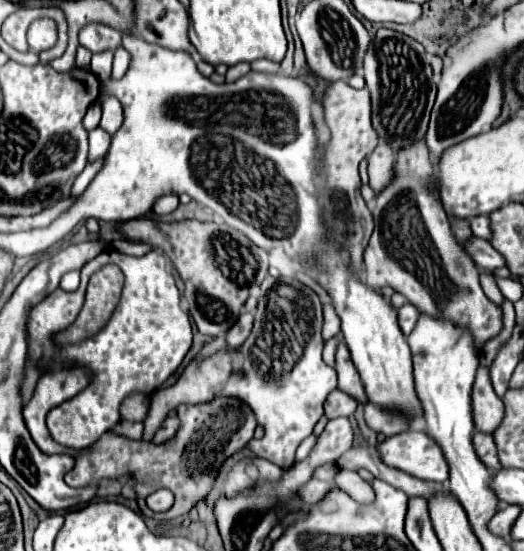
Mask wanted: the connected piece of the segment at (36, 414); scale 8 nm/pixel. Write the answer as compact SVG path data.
M64 368L64 370L56 370L56 372L46 372L46 374L40 376L40 380L38 380L38 384L36 384L36 388L34 388L34 394L32 394L32 398L30 398L30 402L24 406L24 420L26 420L26 426L28 426L28 430L30 430L30 434L32 434L32 440L36 442L36 446L38 446L42 452L46 454L70 454L72 458L76 458L76 456L80 454L78 450L74 450L74 448L64 448L64 446L60 446L58 442L54 442L54 440L50 438L50 432L48 432L48 428L46 428L46 414L48 414L54 406L62 404L66 398L76 396L76 394L86 386L86 382L88 382L88 372L86 372L86 368Z

